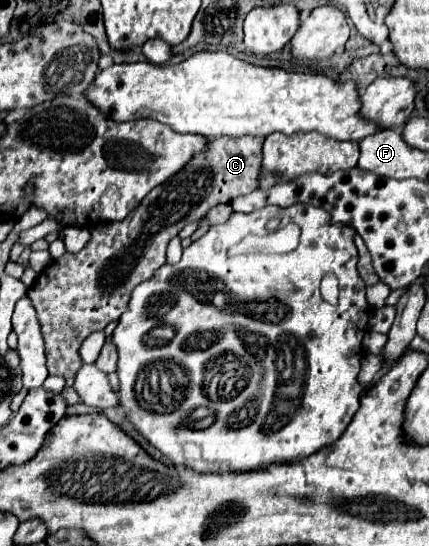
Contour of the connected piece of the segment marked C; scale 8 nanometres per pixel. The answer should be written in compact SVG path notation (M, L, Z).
M249 135L211 139L207 153L197 153L187 169L155 187L123 221L93 227L93 237L85 249L51 261L37 275L27 297L41 323L49 375L59 375L63 379L75 377L81 367L77 351L83 339L93 331L103 331L107 323L123 315L131 291L165 263L167 243L177 237L187 223L203 219L205 213L219 203L229 203L257 189L261 145L263 137Z

